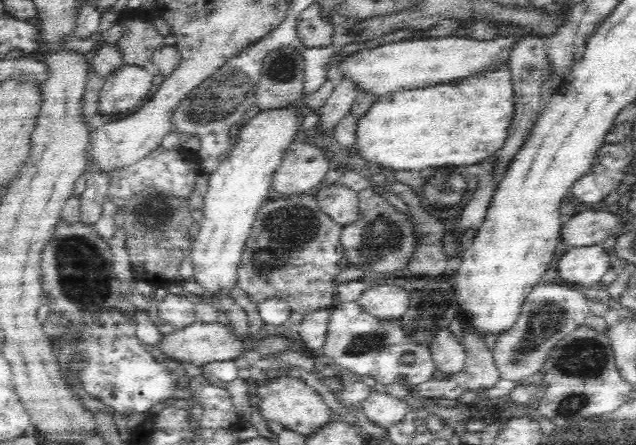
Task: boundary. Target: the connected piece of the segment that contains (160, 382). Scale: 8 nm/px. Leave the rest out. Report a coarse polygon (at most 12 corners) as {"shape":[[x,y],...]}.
{"shape":[[106,309],[80,327],[85,393],[127,416],[171,402],[179,379]]}

